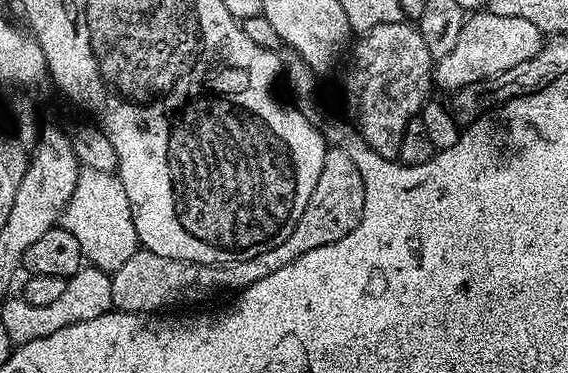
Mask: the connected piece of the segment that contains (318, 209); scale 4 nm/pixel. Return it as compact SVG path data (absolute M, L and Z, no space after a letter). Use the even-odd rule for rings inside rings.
M336 146L326 147L319 182L315 182L315 190L311 190L311 198L307 198L307 206L303 206L303 214L299 214L295 230L291 230L291 234L287 234L279 246L263 250L263 254L255 254L255 258L226 264L192 264L186 260L163 258L163 254L138 247L137 252L111 274L114 309L118 312L161 314L176 309L173 308L176 304L193 304L203 299L208 292L225 292L228 288L240 290L251 286L259 282L259 278L267 278L267 274L287 266L287 262L307 254L307 250L327 246L351 234L351 230L355 230L363 218L364 205L365 183L351 154Z

